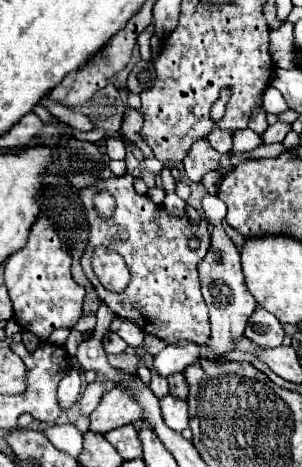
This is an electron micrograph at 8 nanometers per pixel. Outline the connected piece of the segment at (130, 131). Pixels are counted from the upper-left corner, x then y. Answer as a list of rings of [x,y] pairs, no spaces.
[[[127,107],[127,109],[125,109],[125,115],[123,115],[121,133],[123,133],[125,139],[129,139],[133,145],[137,145],[147,159],[151,159],[151,157],[153,157],[153,151],[151,151],[151,149],[141,141],[141,137],[139,137],[139,131],[141,131],[141,127],[143,127],[143,121],[145,121],[145,117],[143,117],[137,109]]]

